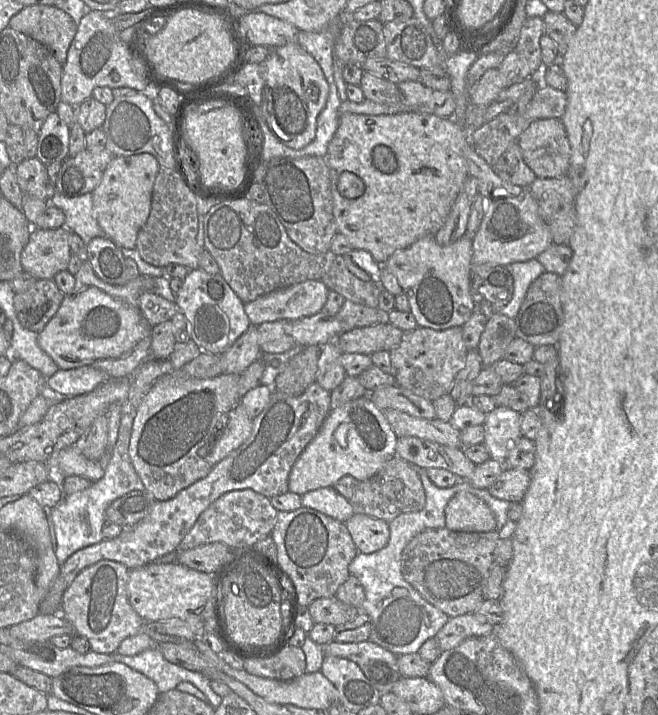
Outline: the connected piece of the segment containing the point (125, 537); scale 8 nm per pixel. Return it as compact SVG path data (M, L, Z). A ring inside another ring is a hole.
M316 382L296 397L272 391L268 404L253 419L249 437L237 449L212 466L207 476L168 500L154 501L141 520L130 527L122 527L118 536L112 539L103 538L96 544L78 550L60 565L59 574L41 604L41 614L59 613L62 596L68 585L80 571L100 560L116 561L130 570L155 562L161 556L176 551L199 515L226 492L252 489L267 498L288 492L291 467L315 437L331 410L330 396L331 392Z

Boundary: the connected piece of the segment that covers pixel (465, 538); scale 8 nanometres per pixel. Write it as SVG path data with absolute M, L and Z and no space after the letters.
M447 527L424 529L402 551L402 575L423 599L449 617L475 613L484 601L484 586L494 562L498 540L498 530L465 532Z

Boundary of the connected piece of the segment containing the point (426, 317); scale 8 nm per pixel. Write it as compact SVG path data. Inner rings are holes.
M431 235L395 252L382 267L396 277L418 327L445 330L462 327L471 317L475 305L470 294L472 263L472 237L464 235L456 242L442 246Z

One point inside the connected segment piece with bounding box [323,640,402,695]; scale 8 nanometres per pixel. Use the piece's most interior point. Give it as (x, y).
(379, 665)

